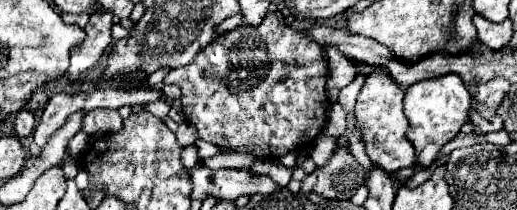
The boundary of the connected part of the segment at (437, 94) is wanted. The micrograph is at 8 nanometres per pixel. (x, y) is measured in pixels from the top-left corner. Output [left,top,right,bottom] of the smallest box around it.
[404,74,470,170]

